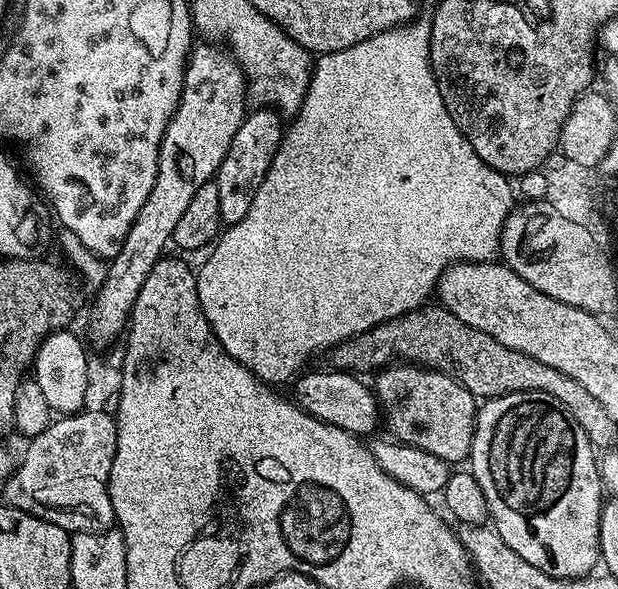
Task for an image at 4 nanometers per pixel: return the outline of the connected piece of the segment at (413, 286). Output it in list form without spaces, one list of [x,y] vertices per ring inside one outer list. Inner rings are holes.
[[[419,16],[412,21],[404,22],[402,26],[395,26],[391,30],[381,32],[377,36],[369,36],[369,40],[361,40],[361,44],[353,44],[349,48],[341,48],[341,52],[329,52],[328,54],[318,55],[313,62],[311,83],[305,92],[305,100],[301,104],[299,111],[290,119],[289,125],[286,127],[283,135],[283,143],[275,149],[275,155],[269,164],[269,172],[265,172],[265,180],[261,180],[257,192],[253,196],[253,204],[249,204],[249,212],[245,216],[245,220],[230,223],[230,225],[220,233],[217,241],[214,243],[213,249],[210,251],[212,254],[208,256],[207,263],[201,268],[198,267],[197,292],[201,300],[201,308],[213,328],[217,340],[221,340],[225,352],[229,352],[229,356],[233,356],[233,360],[237,360],[245,368],[252,370],[262,382],[279,384],[275,382],[288,381],[287,383],[290,383],[292,379],[306,367],[303,365],[305,365],[314,354],[319,354],[322,350],[323,353],[330,351],[331,347],[336,346],[339,342],[349,340],[361,332],[369,332],[369,328],[377,328],[377,324],[385,324],[385,320],[393,320],[405,312],[419,309],[420,306],[424,305],[424,303],[430,299],[427,298],[430,294],[432,297],[432,295],[436,293],[439,285],[439,277],[447,271],[447,267],[453,266],[457,262],[489,262],[499,254],[499,241],[501,240],[503,225],[507,217],[511,215],[517,199],[515,199],[514,192],[511,191],[510,184],[507,183],[510,182],[508,175],[497,172],[493,168],[489,168],[489,164],[485,164],[485,160],[481,160],[481,156],[477,156],[477,152],[473,152],[473,144],[469,144],[469,140],[465,140],[465,136],[457,128],[453,116],[449,116],[445,100],[437,88],[435,73],[431,71],[431,61],[429,60],[430,35],[430,17]]]

